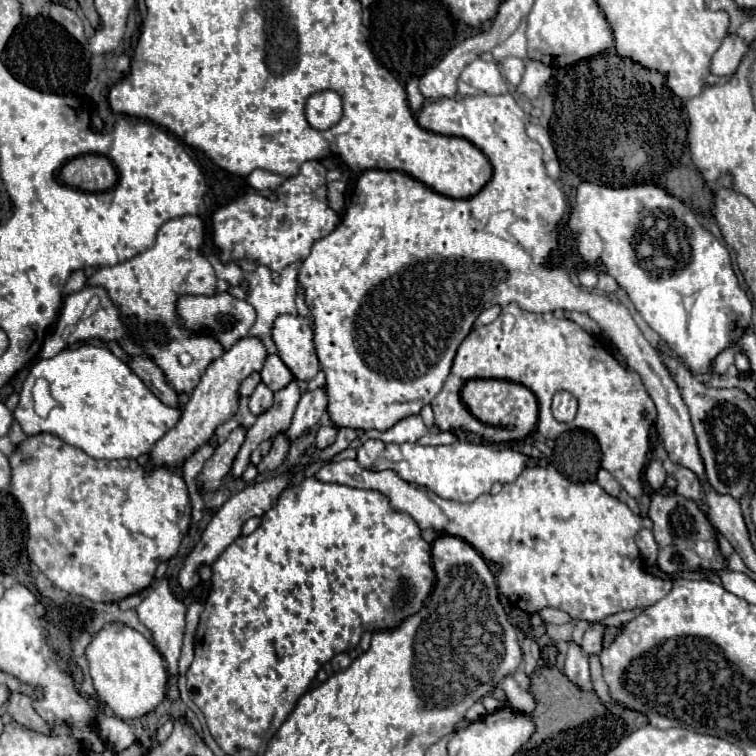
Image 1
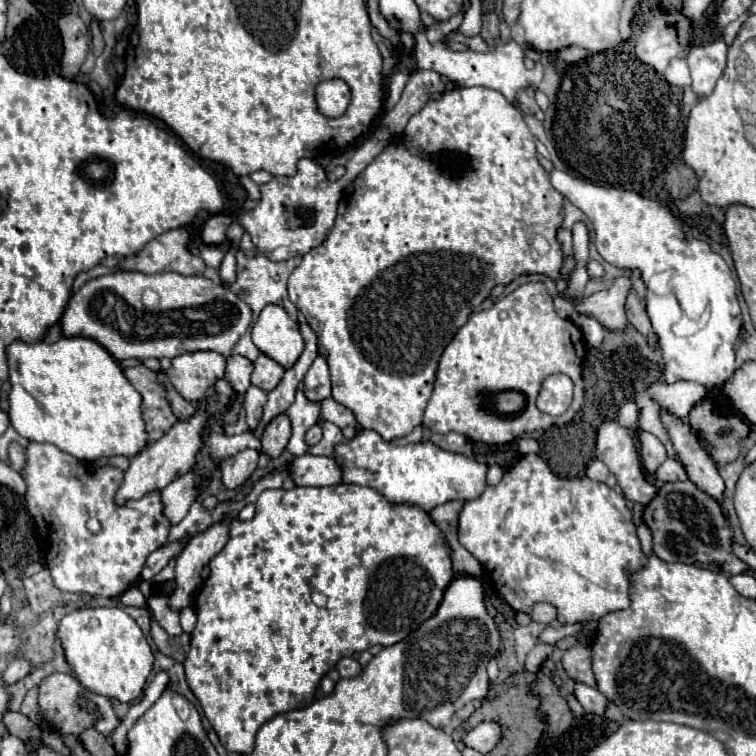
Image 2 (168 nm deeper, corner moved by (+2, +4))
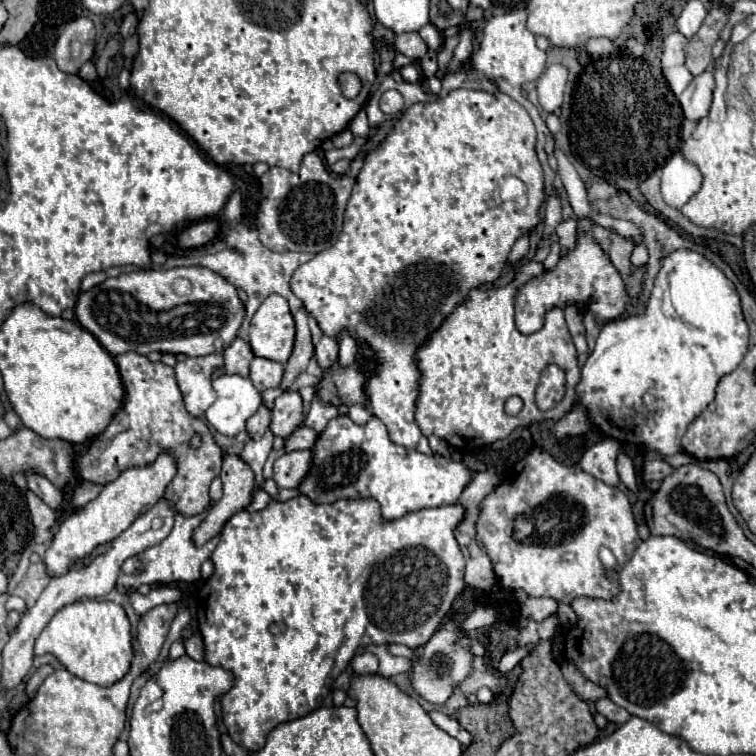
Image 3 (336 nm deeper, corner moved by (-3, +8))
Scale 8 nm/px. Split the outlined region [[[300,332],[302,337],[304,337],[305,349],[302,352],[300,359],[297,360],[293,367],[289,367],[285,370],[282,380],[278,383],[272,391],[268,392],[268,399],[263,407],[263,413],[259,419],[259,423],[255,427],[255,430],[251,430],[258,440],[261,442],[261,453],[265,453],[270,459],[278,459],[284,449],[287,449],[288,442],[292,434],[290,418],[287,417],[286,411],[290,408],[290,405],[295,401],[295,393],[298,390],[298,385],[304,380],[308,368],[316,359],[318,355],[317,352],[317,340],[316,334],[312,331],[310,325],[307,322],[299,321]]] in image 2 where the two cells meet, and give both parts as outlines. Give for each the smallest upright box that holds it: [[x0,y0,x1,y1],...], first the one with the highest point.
[[251,320,318,440],[259,414,291,459]]

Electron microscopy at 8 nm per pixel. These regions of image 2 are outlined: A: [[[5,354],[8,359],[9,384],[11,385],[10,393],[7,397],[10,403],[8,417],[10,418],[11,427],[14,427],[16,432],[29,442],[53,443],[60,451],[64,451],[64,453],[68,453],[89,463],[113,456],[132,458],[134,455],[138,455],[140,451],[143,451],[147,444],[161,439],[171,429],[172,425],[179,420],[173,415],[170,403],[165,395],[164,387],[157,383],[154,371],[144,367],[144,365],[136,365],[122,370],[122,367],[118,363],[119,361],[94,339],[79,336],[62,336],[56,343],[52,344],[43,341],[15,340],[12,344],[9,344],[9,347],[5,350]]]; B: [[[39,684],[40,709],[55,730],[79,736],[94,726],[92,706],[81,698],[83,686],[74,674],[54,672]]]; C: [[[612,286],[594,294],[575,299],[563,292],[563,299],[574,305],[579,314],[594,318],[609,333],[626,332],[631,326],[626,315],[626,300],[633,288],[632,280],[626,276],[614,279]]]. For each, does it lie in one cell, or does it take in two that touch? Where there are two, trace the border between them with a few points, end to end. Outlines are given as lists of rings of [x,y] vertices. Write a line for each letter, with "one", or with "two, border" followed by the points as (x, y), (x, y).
A: two, border (123, 369), (123, 373), (141, 397), (141, 412), (148, 436), (147, 443)
B: one
C: one

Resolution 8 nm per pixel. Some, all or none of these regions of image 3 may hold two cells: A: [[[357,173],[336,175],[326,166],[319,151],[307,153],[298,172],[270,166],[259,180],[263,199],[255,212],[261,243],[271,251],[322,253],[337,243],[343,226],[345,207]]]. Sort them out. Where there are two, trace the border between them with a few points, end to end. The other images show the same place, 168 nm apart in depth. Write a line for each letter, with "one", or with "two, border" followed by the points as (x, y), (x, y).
A: one

